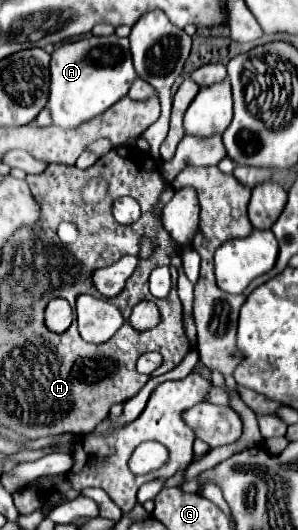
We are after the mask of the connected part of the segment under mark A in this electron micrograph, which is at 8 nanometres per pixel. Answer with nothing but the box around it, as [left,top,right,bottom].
[47,36,137,130]

